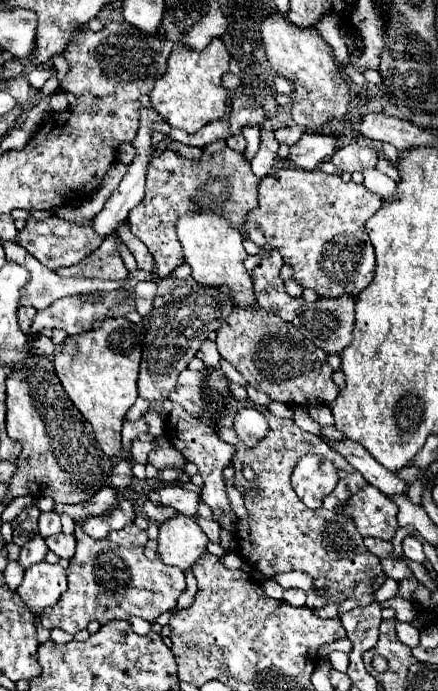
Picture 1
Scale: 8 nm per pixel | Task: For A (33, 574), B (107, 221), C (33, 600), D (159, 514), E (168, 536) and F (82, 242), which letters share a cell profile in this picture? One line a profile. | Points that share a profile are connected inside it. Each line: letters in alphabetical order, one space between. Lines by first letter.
A C
B
D
E
F

